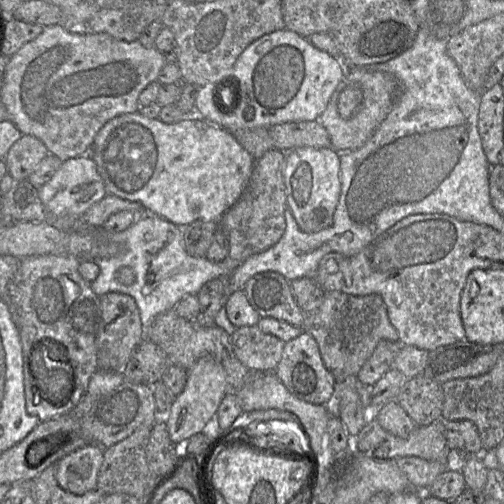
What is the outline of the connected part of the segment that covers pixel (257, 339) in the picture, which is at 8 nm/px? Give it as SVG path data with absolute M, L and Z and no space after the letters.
M256 325L236 328L230 339L235 356L252 372L273 372L285 344Z

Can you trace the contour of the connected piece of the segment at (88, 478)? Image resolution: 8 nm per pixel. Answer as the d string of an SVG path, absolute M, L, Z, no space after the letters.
M87 444L66 455L56 464L59 486L76 495L95 490L102 460L103 448L95 444Z

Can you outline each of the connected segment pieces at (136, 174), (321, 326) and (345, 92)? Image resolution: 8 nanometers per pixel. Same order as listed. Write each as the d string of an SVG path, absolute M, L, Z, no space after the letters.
M139 112L123 114L108 121L97 133L87 154L97 167L106 194L139 203L151 214L176 226L195 221L218 222L245 190L255 159L235 140L232 133L203 120L198 115L185 116L174 124L147 118Z
M325 292L319 307L312 312L305 312L302 330L316 341L322 362L335 382L351 381L379 341L397 343L398 340L386 306L378 295Z
M351 68L317 119L329 135L330 147L338 152L361 148L393 109L402 92L402 83L389 73Z

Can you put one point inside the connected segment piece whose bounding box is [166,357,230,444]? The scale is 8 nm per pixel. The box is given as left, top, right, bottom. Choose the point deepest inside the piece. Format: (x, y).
(193, 410)

